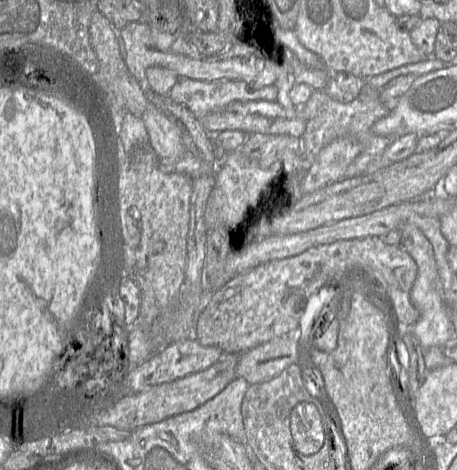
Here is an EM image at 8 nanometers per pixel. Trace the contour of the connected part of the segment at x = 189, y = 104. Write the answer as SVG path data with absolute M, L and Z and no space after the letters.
M179 78L169 92L169 97L186 106L196 117L204 117L234 101L276 101L275 85L251 88L243 81L203 81Z

